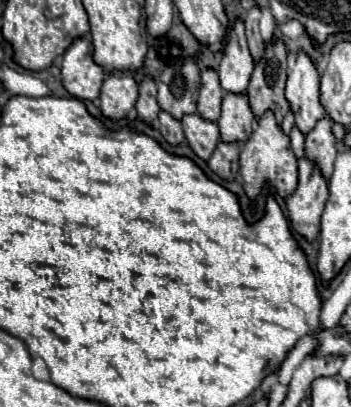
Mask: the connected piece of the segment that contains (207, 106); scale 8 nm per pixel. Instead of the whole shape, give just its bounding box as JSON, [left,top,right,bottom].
[198,69,224,121]

